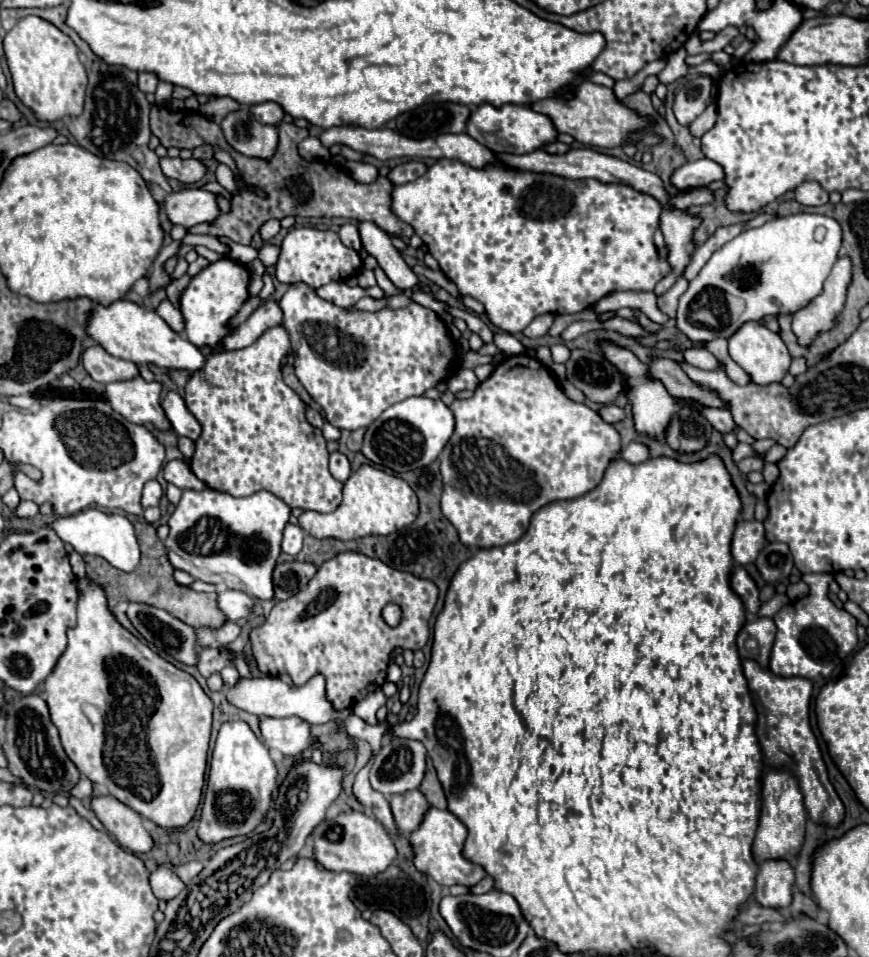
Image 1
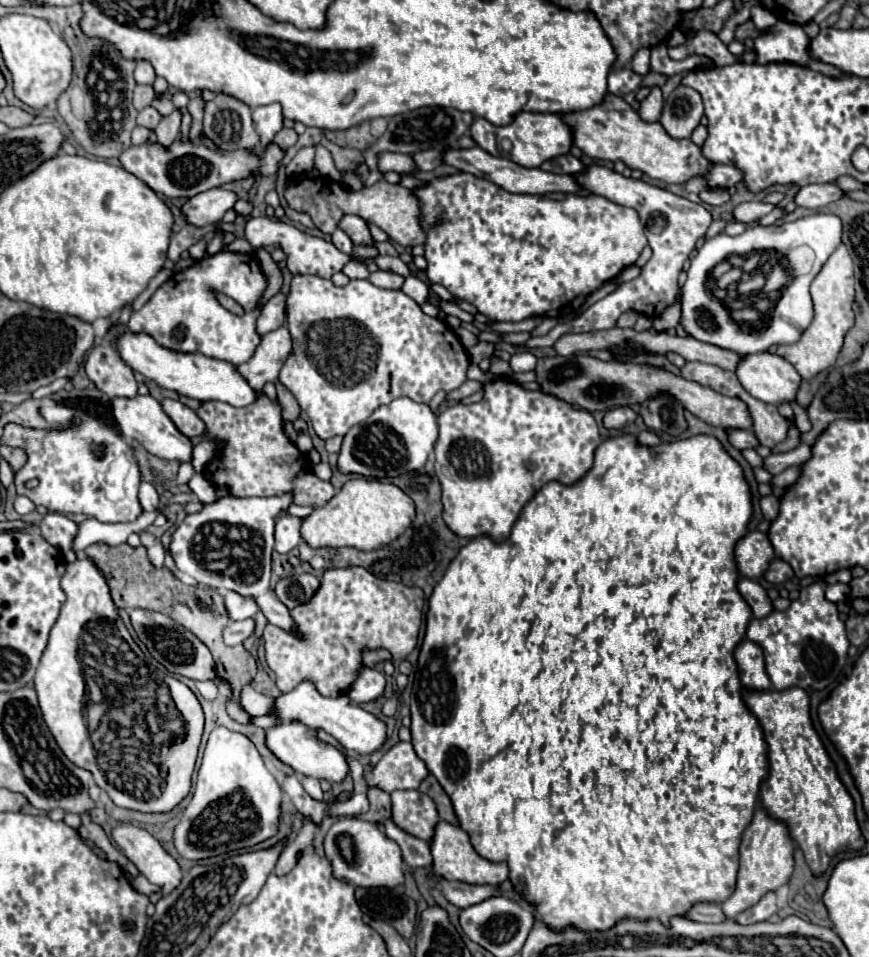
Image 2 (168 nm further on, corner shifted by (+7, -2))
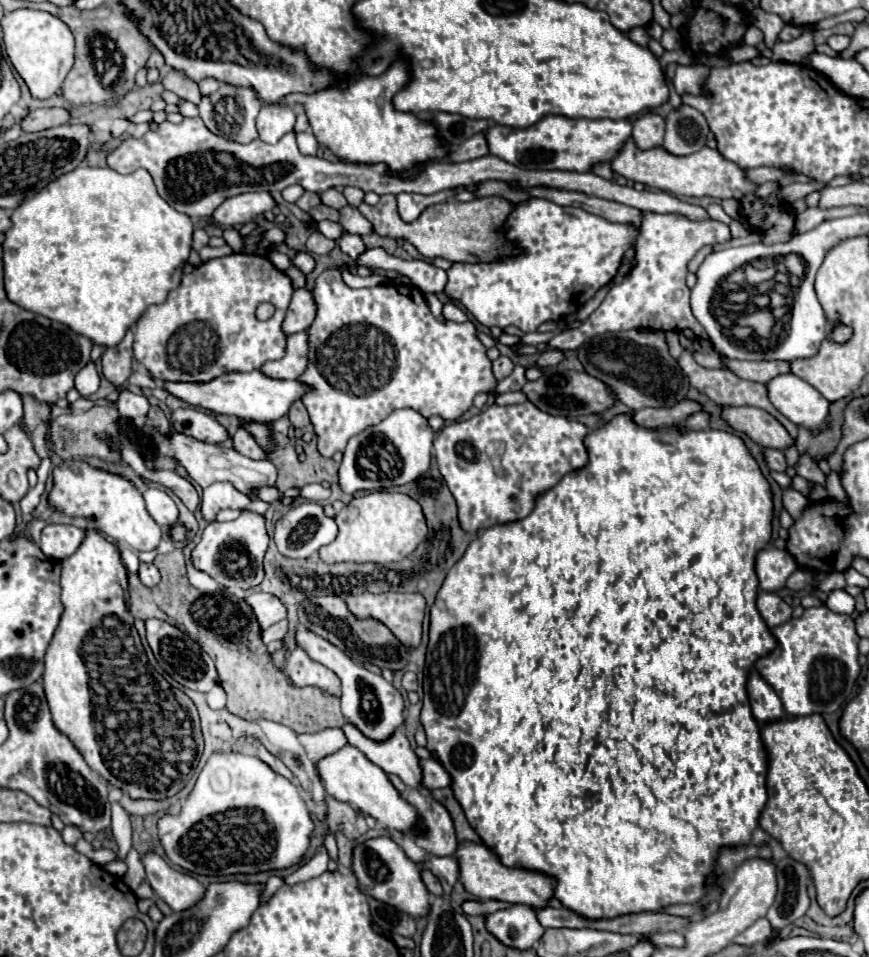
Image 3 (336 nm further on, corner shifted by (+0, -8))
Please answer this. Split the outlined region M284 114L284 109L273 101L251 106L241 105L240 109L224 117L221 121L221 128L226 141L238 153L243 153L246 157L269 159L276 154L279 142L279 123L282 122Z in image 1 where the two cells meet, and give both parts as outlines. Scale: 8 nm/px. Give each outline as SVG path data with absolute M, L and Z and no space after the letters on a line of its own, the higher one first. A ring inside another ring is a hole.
M273 101L251 105L249 106L249 111L256 121L260 121L263 125L279 126L279 123L282 122L282 118L285 116L284 109Z
M249 106L229 113L221 121L224 137L229 145L246 157L269 159L276 154L279 126L263 125L250 114Z

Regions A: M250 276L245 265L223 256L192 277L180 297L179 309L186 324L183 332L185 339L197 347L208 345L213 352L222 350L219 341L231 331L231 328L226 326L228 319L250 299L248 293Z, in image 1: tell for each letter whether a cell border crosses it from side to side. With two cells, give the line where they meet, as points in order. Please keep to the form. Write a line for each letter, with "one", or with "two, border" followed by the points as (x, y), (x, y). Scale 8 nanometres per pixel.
A: one

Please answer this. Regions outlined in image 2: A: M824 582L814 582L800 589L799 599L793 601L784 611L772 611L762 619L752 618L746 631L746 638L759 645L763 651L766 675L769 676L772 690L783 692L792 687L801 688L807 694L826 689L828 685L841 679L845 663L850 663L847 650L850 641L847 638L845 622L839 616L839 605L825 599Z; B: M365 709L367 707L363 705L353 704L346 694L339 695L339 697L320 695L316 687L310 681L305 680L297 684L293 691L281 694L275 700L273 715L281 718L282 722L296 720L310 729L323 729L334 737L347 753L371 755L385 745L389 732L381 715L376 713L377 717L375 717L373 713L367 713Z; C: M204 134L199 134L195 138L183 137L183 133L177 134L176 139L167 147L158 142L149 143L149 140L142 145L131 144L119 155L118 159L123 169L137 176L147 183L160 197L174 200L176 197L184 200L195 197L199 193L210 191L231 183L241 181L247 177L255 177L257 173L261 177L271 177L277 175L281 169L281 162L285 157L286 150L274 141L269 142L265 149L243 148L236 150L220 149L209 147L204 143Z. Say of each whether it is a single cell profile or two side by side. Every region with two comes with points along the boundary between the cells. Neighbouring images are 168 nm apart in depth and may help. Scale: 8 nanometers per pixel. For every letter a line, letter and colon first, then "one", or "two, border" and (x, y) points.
A: one
B: one
C: one

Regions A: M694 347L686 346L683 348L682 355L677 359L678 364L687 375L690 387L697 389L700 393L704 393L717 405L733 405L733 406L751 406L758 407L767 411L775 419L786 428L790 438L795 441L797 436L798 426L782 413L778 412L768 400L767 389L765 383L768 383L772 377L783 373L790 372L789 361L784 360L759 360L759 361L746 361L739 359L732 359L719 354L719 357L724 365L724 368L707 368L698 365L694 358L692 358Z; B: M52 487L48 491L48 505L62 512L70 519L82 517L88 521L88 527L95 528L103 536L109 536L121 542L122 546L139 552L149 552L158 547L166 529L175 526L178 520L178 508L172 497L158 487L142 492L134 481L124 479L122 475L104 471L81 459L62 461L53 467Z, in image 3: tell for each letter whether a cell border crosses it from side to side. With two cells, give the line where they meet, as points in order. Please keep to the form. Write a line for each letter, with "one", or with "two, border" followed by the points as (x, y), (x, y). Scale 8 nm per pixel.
A: two, border (724, 368), (731, 370), (739, 378), (754, 380), (764, 384)
B: two, border (143, 492), (145, 509), (163, 529)

